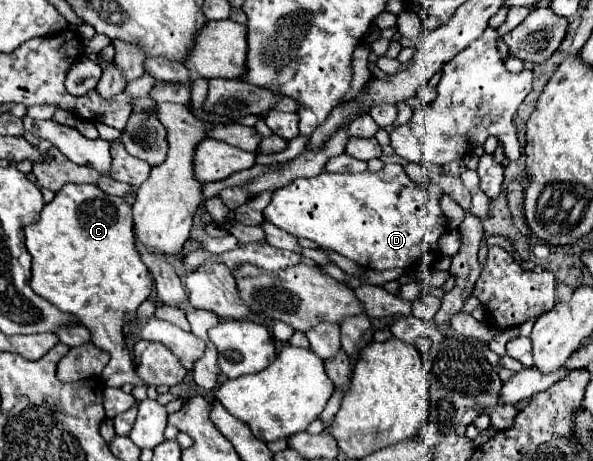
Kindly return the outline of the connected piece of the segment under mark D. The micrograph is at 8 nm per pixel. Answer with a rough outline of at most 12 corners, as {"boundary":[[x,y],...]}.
{"boundary":[[400,164],[298,178],[264,216],[364,270],[438,254],[443,190]]}

